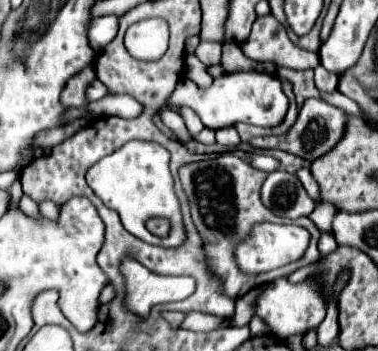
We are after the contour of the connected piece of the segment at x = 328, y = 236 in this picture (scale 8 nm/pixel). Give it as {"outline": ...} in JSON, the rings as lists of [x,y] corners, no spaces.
{"outline":[[[322,233],[320,241],[318,241],[318,251],[320,251],[322,255],[328,255],[328,253],[332,253],[336,247],[338,247],[338,245],[336,245],[332,233]]]}

